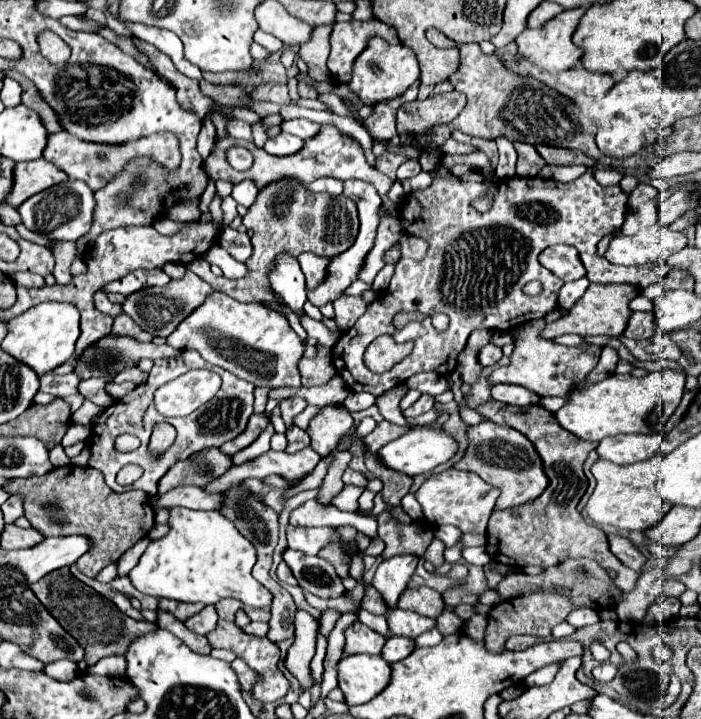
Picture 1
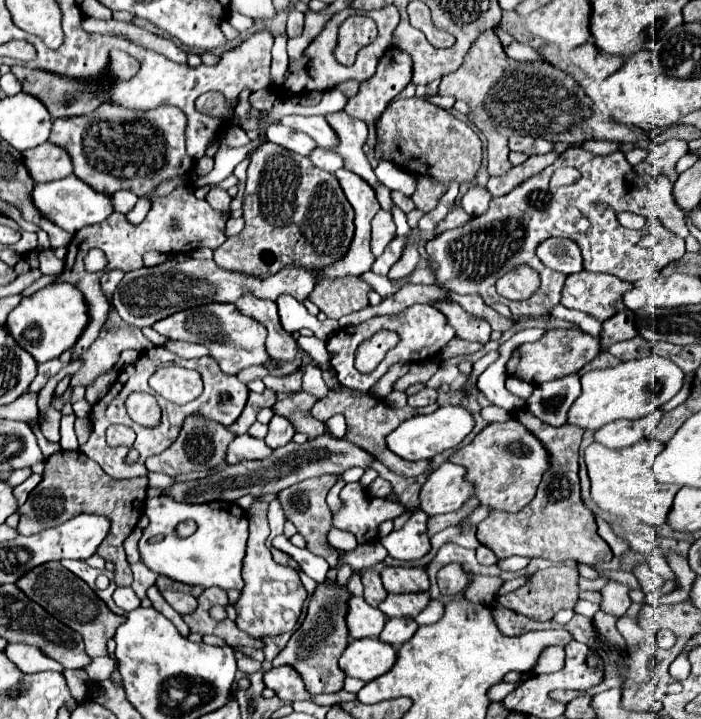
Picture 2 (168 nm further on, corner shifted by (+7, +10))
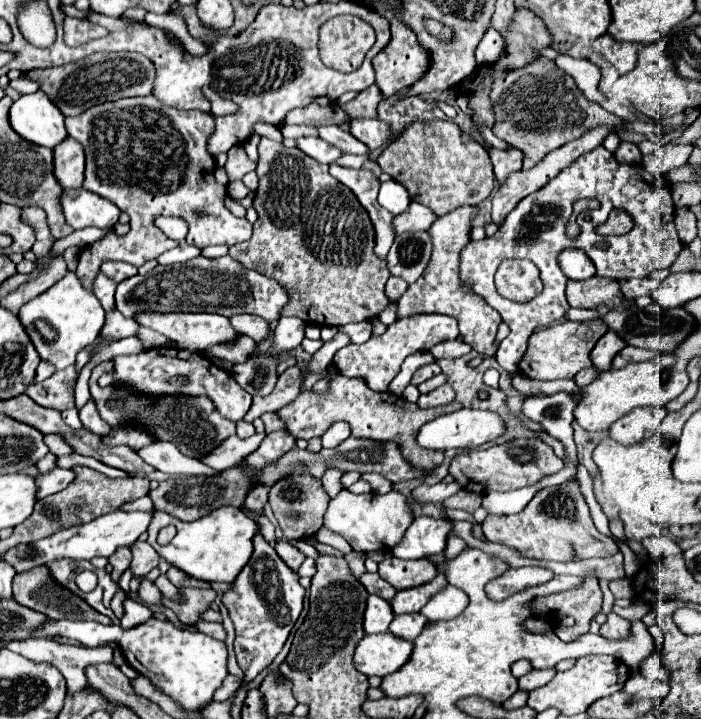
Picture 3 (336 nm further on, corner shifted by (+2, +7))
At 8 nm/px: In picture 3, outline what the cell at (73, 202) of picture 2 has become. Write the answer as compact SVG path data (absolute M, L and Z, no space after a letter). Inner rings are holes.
M85 188L63 190L59 196L59 204L63 206L65 220L73 230L87 226L111 228L119 218L119 208L113 202Z

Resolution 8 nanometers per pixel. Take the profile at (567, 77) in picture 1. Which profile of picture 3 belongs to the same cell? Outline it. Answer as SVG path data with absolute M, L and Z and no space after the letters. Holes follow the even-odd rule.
M609 34L599 36L591 44L591 50L597 52L597 54L601 54L611 66L615 66L619 74L627 74L637 64L637 44L615 42Z

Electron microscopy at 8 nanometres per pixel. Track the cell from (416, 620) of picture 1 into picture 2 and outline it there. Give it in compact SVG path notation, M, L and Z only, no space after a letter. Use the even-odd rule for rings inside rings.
M400 593L400 595L388 595L378 607L384 611L386 617L416 617L424 605L428 605L430 593Z

